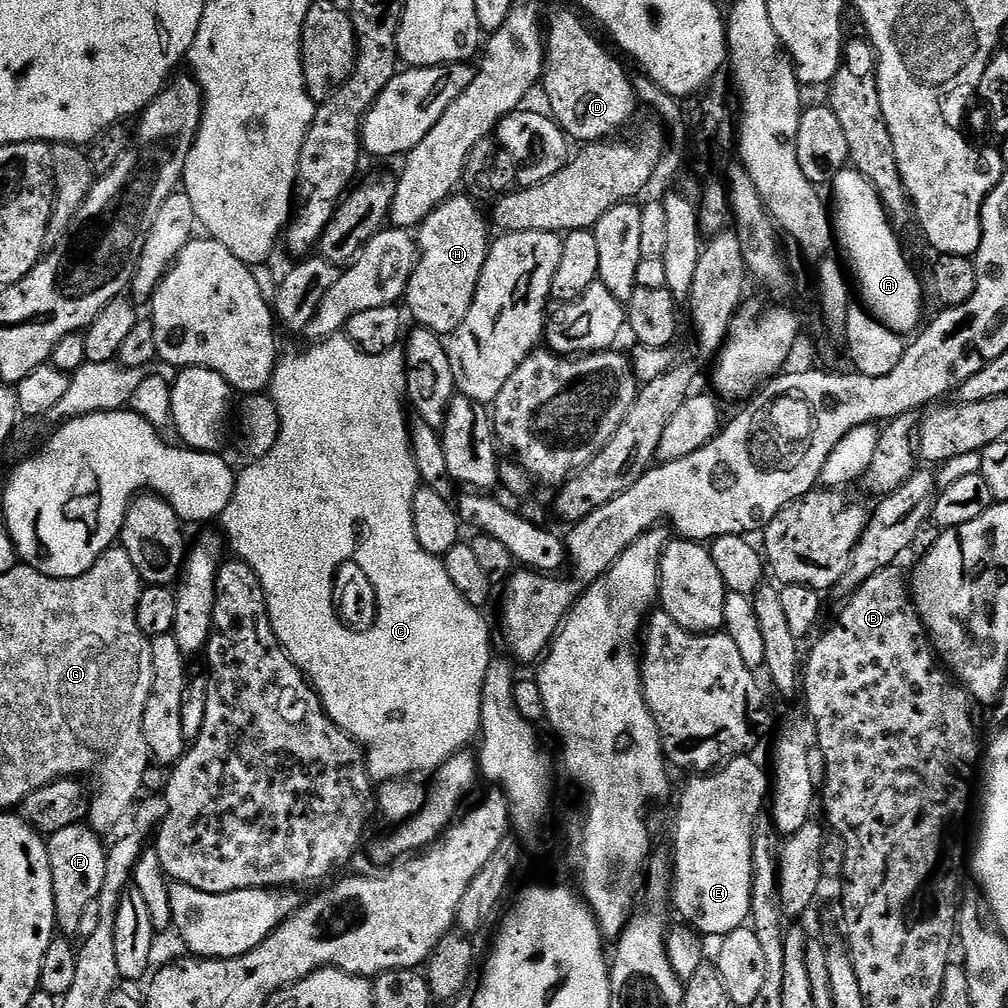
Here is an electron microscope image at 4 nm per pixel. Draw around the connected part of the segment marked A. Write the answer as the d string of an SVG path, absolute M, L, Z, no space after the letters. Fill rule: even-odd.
M849 166L833 178L830 191L830 224L834 229L834 240L837 245L840 243L839 251L846 257L855 287L856 284L860 287L863 307L889 330L899 334L915 333L925 319L926 288L924 290L920 285L920 280L900 245L901 233L892 227L888 211L878 198L878 190L874 190L870 181Z

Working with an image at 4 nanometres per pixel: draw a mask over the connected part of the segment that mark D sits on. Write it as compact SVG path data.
M560 8L546 16L546 31L544 32L544 75L542 89L548 99L547 111L553 120L559 124L564 135L573 141L595 142L607 140L619 128L624 128L632 120L632 115L638 109L636 89L633 81L628 80L624 68L588 33L588 28L568 8Z

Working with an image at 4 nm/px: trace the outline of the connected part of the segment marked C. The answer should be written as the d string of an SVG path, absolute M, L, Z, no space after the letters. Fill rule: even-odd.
M344 334L330 336L308 347L312 348L305 352L292 352L285 360L283 357L277 363L272 375L270 395L276 403L280 419L278 442L262 459L251 461L246 465L248 467L239 471L234 494L230 498L230 504L220 515L218 524L226 537L227 547L232 547L236 551L233 553L250 565L254 574L258 574L268 617L278 642L290 659L300 667L305 680L316 689L326 714L330 714L336 725L364 749L369 776L376 782L404 780L415 777L412 775L423 768L439 768L454 753L465 751L471 745L468 743L472 739L477 739L481 731L482 682L494 658L492 632L484 621L484 612L471 605L451 582L443 559L426 554L426 550L418 546L418 538L414 534L412 499L420 483L412 454L410 420L409 417L404 417L406 389L403 351L394 347L377 356L371 356L359 352L354 342ZM343 568L350 571L348 580L339 576Z

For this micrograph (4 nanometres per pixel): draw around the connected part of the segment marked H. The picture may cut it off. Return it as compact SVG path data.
M453 194L433 210L420 223L418 229L418 259L416 269L408 282L408 289L404 292L403 303L408 304L407 315L416 319L415 323L431 332L437 332L441 338L447 337L461 325L463 318L470 311L474 302L475 291L478 290L478 278L482 274L482 266L488 257L490 247L490 220L479 208L477 201L467 194Z

